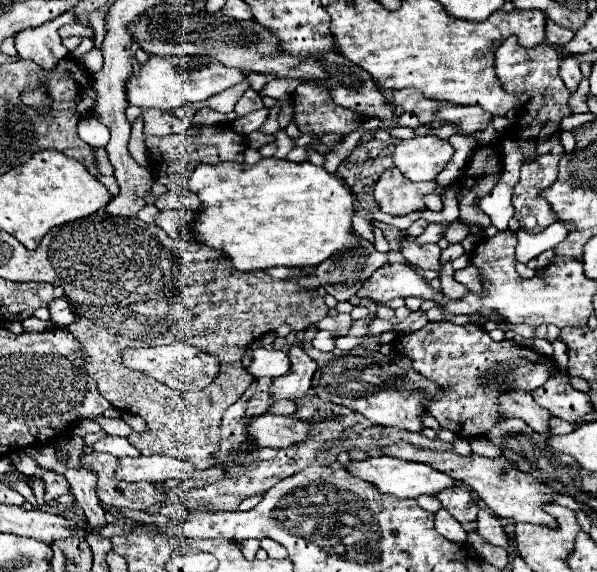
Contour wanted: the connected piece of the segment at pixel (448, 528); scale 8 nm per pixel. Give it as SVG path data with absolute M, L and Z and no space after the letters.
M445 508L435 512L435 530L455 544L463 544L467 538L467 532L461 528L461 524Z

